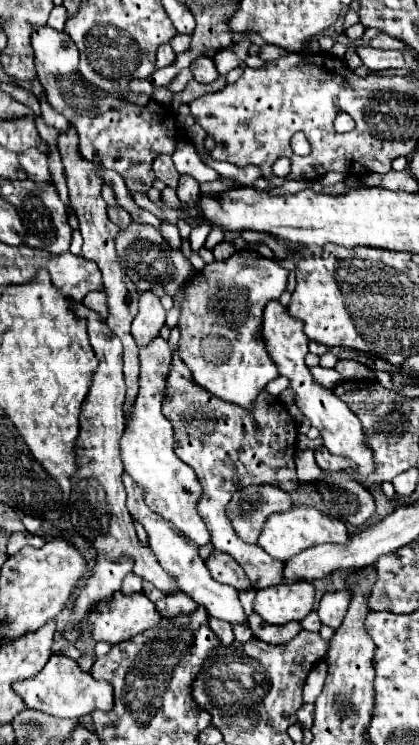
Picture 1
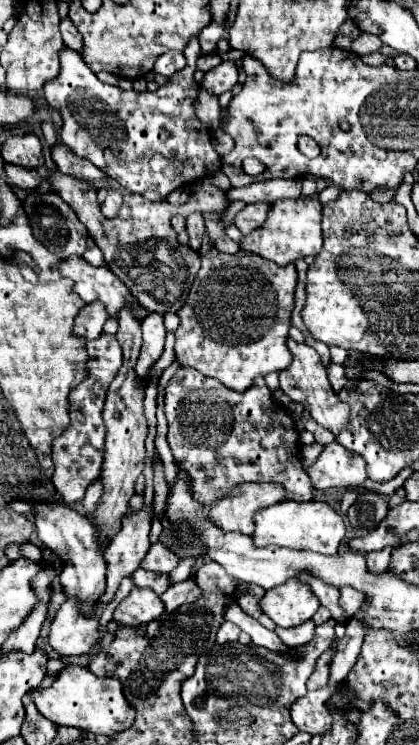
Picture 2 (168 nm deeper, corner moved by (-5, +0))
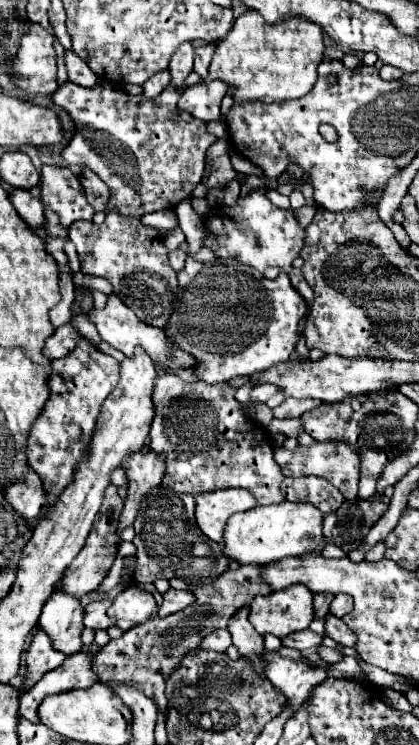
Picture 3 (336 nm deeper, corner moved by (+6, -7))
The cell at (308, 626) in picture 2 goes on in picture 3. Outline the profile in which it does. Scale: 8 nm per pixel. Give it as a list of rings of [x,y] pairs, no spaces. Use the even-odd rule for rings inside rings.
[[[310,629],[306,631],[300,631],[300,633],[292,633],[288,637],[282,639],[284,647],[292,647],[292,649],[298,649],[298,651],[306,651],[310,647],[320,647],[322,645],[322,635],[318,633],[312,633]]]

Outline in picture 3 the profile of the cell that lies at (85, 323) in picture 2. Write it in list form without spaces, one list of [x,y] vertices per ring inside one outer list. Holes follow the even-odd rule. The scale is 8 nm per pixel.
[[[66,323],[66,325],[58,327],[52,337],[48,337],[48,341],[44,345],[44,355],[50,361],[66,357],[76,347],[76,341],[80,341],[80,335],[74,331],[74,327],[70,323]]]

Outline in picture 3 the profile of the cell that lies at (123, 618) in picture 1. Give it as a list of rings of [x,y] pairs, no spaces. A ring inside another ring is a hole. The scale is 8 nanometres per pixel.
[[[130,585],[118,593],[118,597],[108,609],[108,615],[114,619],[130,619],[130,621],[144,623],[150,619],[154,607],[156,607],[156,601],[148,591],[136,585]]]

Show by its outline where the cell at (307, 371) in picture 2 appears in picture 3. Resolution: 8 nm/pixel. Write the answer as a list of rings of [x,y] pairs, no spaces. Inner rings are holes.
[[[256,385],[254,389],[252,389],[252,393],[250,393],[250,401],[252,403],[266,403],[274,393],[280,393],[274,385]]]

